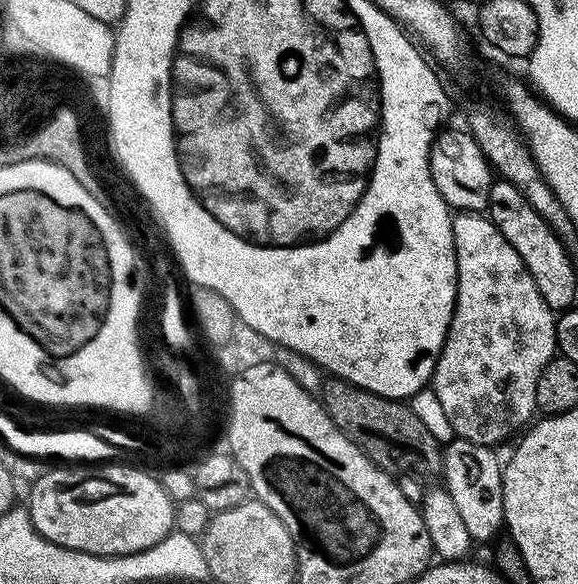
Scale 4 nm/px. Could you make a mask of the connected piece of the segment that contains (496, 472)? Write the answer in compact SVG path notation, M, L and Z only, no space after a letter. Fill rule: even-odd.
M455 437L454 441L445 447L442 455L441 477L446 477L444 487L452 496L456 509L460 512L460 517L464 520L464 525L468 528L468 536L474 544L480 542L493 543L504 530L504 500L502 499L502 467L503 463L498 462L494 455L495 451L489 446L481 446L475 442L469 442L460 437Z

